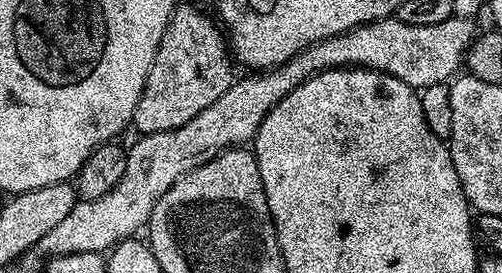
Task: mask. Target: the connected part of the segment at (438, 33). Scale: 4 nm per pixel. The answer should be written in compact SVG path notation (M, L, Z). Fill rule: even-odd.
M396 17L380 19L374 23L364 23L345 35L313 43L276 69L249 73L246 79L238 78L229 86L227 93L219 97L219 101L203 109L203 113L191 117L187 125L141 135L138 143L128 148L127 169L123 169L120 181L102 195L78 201L71 213L67 213L67 217L63 217L55 229L41 238L40 250L45 250L49 257L88 251L105 253L122 239L136 236L137 230L140 227L142 230L148 224L159 197L163 197L163 193L167 193L167 189L171 189L179 177L211 161L221 151L248 144L248 139L250 142L256 136L259 125L271 108L310 75L320 75L331 67L367 67L371 71L399 77L399 81L414 89L449 83L466 62L469 47L475 38L473 24L472 18L456 17L439 21L439 25L407 25Z

